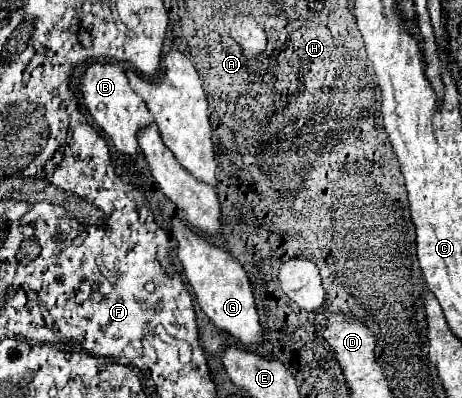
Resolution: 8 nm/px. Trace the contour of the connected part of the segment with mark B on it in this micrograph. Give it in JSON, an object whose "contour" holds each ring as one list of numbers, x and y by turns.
{"contour":[[92,64,82,74,78,88,82,92,84,106,92,114,94,122,114,142,116,150,122,154,136,154,138,152,136,134,140,128,144,128,152,122,152,116,150,116,144,100,130,88,122,66,118,66,118,64]]}

